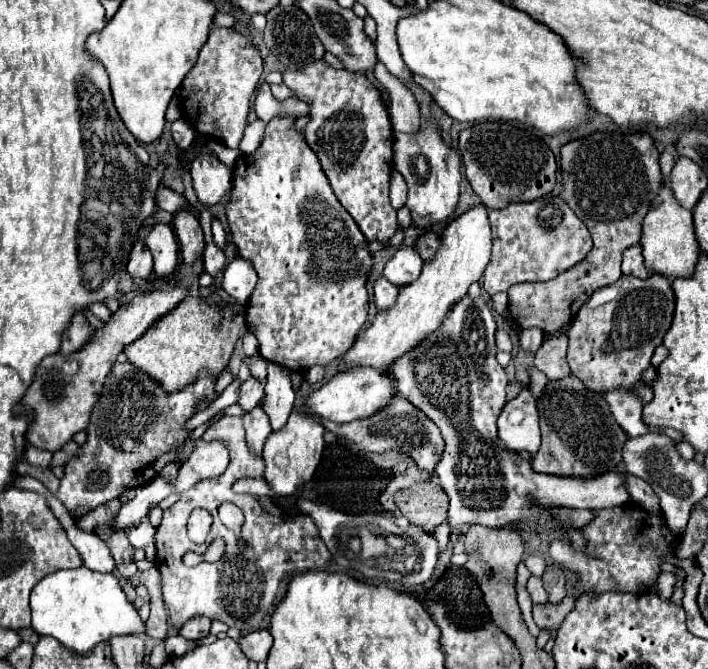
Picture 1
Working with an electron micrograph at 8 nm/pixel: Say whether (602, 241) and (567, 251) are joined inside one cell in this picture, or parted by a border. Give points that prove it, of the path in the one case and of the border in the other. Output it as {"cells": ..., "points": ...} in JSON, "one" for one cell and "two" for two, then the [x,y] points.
{"cells":"two","points":[[541,281],[552,280],[555,276],[571,268],[571,266],[578,264],[592,248],[592,238],[589,229],[572,209]]}

